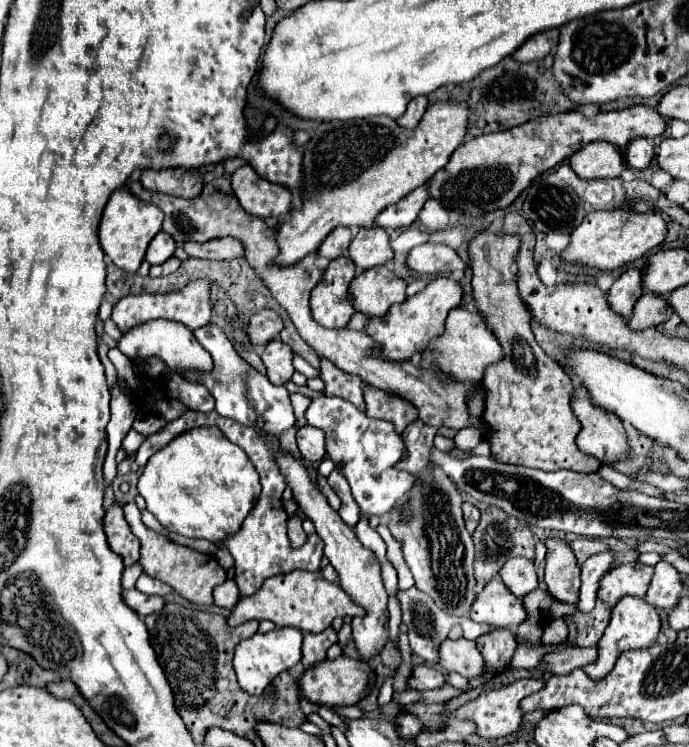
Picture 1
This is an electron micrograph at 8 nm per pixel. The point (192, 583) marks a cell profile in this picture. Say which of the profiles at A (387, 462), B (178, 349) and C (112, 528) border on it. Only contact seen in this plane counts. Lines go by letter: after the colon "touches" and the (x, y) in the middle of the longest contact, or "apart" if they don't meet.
A: apart
B: apart
C: touches (132, 532)

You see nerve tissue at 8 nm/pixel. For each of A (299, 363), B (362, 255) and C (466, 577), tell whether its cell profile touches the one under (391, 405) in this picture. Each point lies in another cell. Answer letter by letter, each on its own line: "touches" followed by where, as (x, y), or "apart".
A: apart
B: apart
C: touches (409, 424)

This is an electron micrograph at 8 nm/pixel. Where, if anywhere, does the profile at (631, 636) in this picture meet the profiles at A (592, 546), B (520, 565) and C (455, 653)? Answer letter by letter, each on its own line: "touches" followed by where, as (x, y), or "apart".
A: apart
B: apart
C: apart

